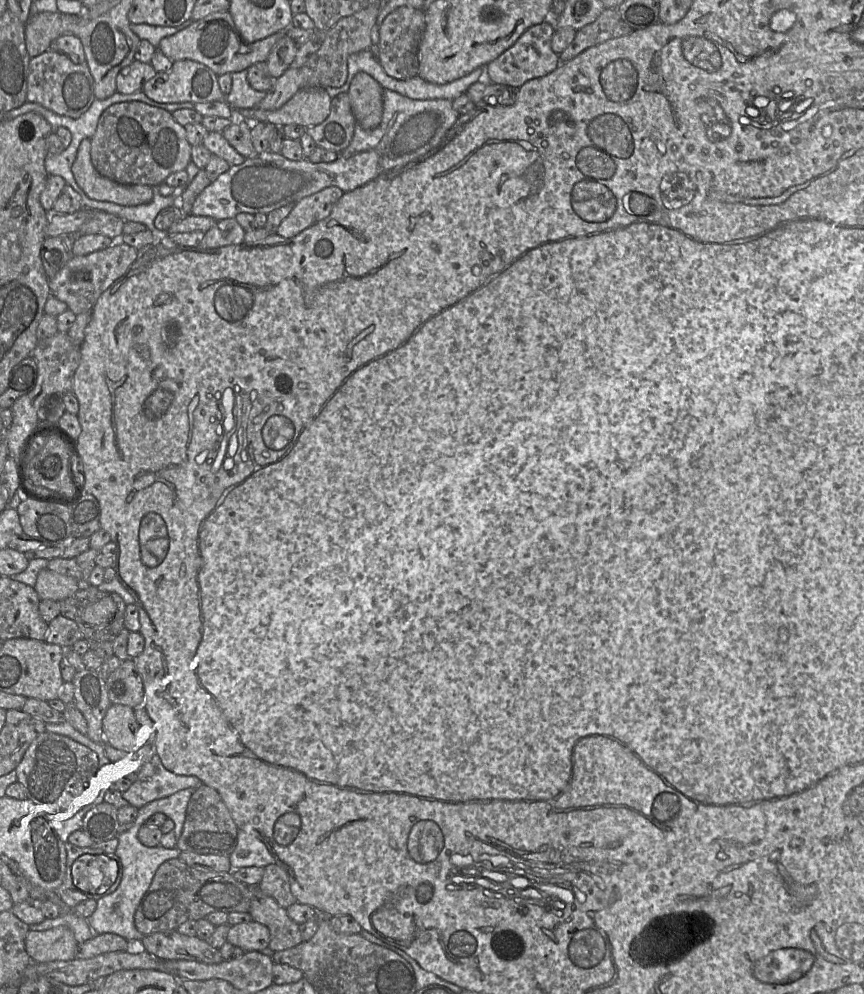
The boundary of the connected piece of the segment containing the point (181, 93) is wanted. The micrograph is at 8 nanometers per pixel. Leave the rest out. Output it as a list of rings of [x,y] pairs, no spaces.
[[[192,60],[175,61],[170,70],[157,72],[143,85],[142,92],[159,103],[226,102],[218,75]]]

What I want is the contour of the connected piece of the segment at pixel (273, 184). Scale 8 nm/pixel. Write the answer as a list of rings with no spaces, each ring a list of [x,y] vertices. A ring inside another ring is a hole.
[[[384,89],[383,115],[378,127],[366,130],[356,121],[355,131],[349,146],[341,151],[338,159],[332,162],[312,163],[307,158],[295,161],[281,153],[262,152],[245,158],[240,165],[230,168],[213,180],[195,199],[191,213],[196,216],[208,216],[216,221],[235,218],[239,213],[264,213],[278,209],[289,203],[297,203],[304,197],[317,193],[329,186],[337,186],[343,192],[364,186],[383,173],[413,162],[444,143],[444,137],[454,125],[459,113],[448,99],[412,99],[398,92]]]

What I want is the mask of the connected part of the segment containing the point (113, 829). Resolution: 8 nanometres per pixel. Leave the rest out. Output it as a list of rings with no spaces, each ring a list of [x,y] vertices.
[[[98,799],[90,804],[80,816],[80,830],[92,842],[102,842],[117,837],[118,820],[116,807]]]

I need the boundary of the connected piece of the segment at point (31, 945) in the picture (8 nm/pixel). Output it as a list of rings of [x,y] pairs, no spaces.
[[[66,926],[48,930],[28,930],[25,949],[32,962],[67,961],[75,959],[78,943]]]

